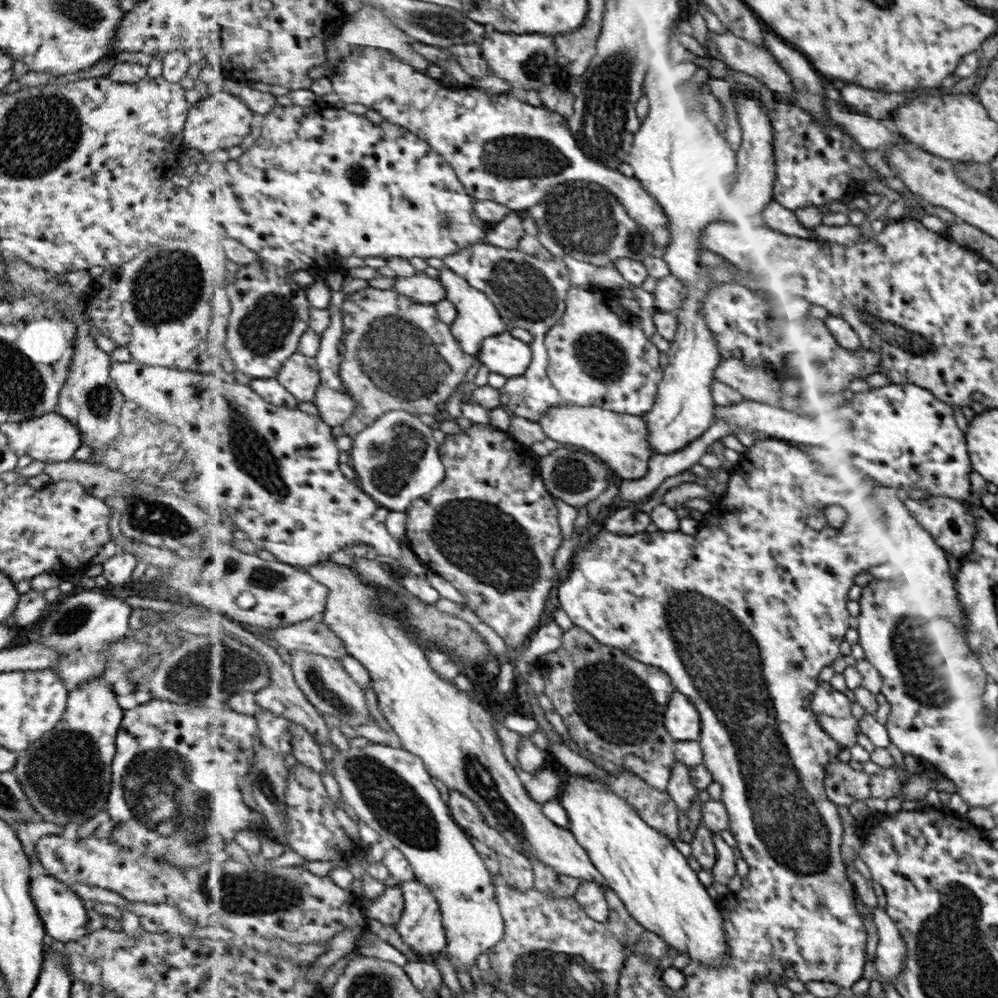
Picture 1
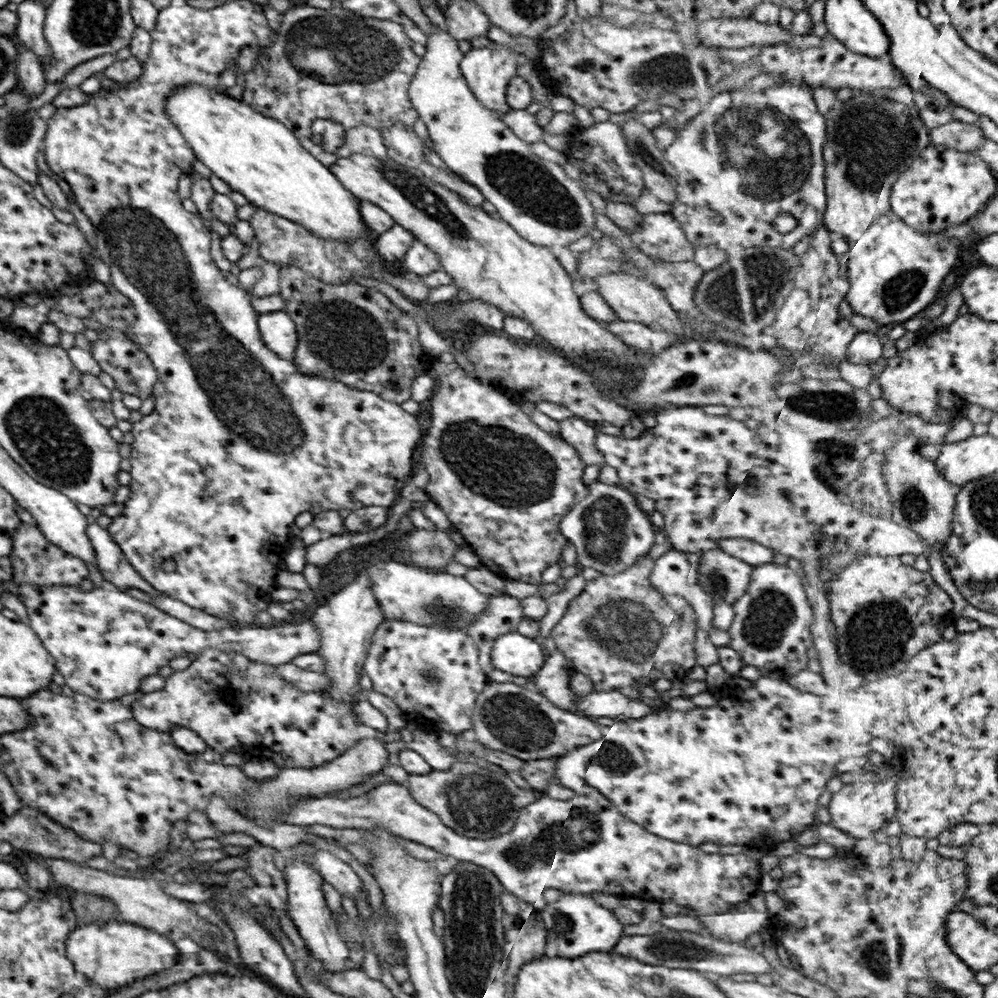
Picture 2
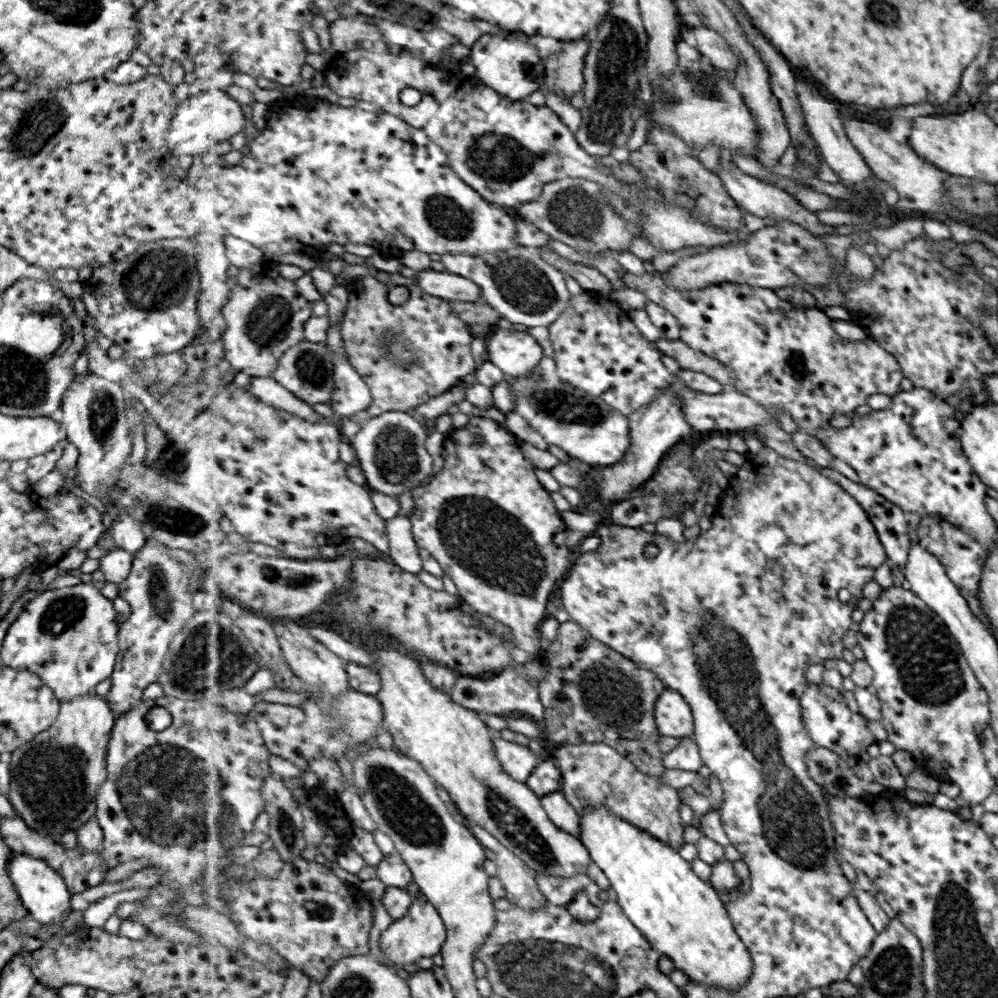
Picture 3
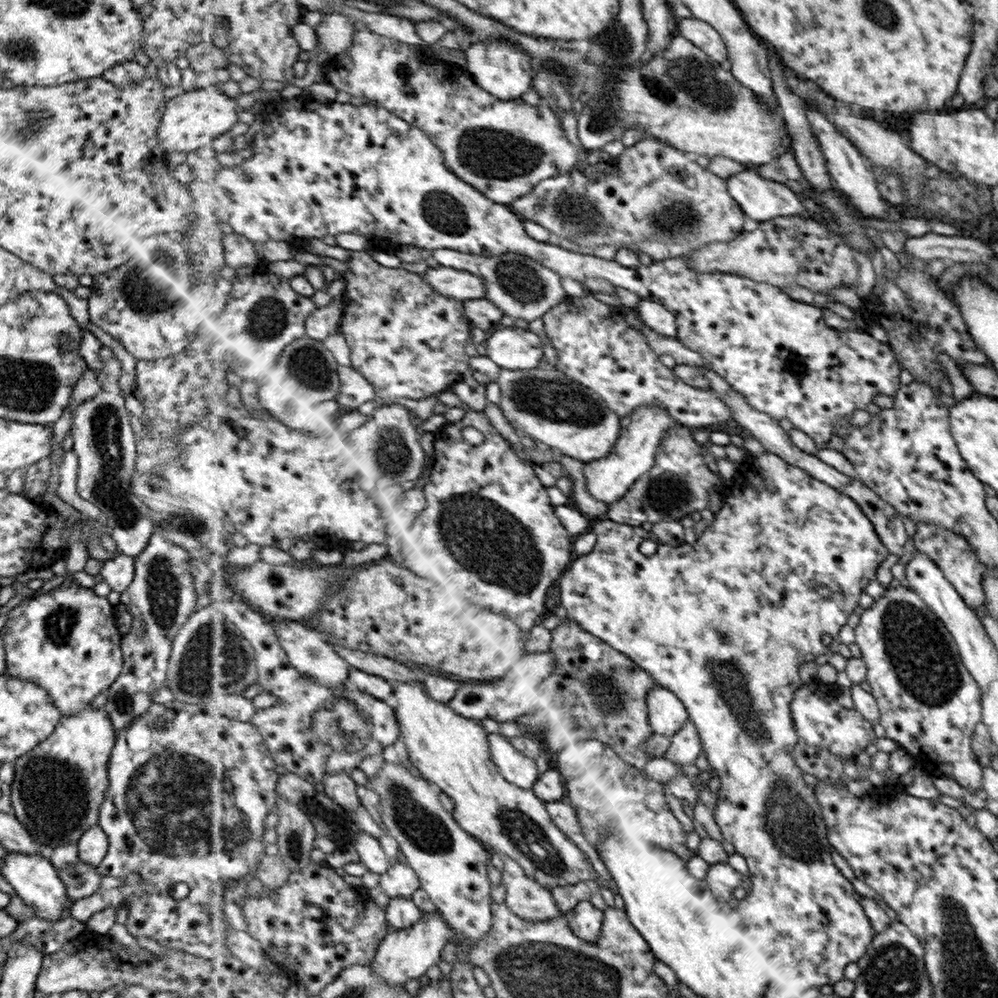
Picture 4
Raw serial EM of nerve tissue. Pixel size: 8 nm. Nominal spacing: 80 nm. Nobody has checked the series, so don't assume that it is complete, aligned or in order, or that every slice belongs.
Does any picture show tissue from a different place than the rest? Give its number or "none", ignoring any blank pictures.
none

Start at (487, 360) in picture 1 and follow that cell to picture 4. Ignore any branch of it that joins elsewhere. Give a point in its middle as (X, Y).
(511, 348)

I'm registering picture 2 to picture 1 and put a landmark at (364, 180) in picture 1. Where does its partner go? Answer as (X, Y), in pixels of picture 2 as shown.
(705, 781)

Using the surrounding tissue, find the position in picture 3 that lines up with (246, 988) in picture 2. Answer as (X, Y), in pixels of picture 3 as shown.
(842, 79)

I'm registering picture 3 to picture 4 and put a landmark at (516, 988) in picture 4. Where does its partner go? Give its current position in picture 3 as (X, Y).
(512, 983)

